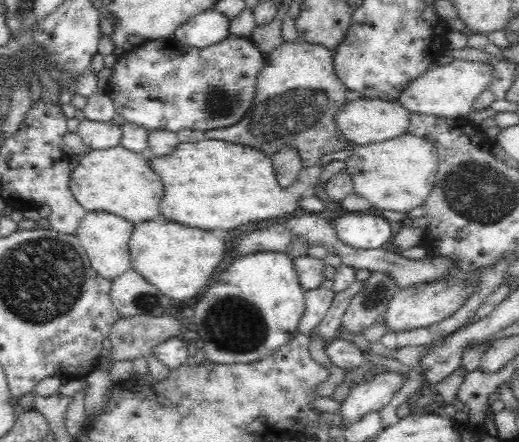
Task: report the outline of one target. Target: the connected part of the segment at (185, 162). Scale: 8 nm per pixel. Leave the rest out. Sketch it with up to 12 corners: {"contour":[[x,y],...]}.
{"contour":[[213,139],[148,156],[160,214],[203,230],[300,211],[272,157]]}

